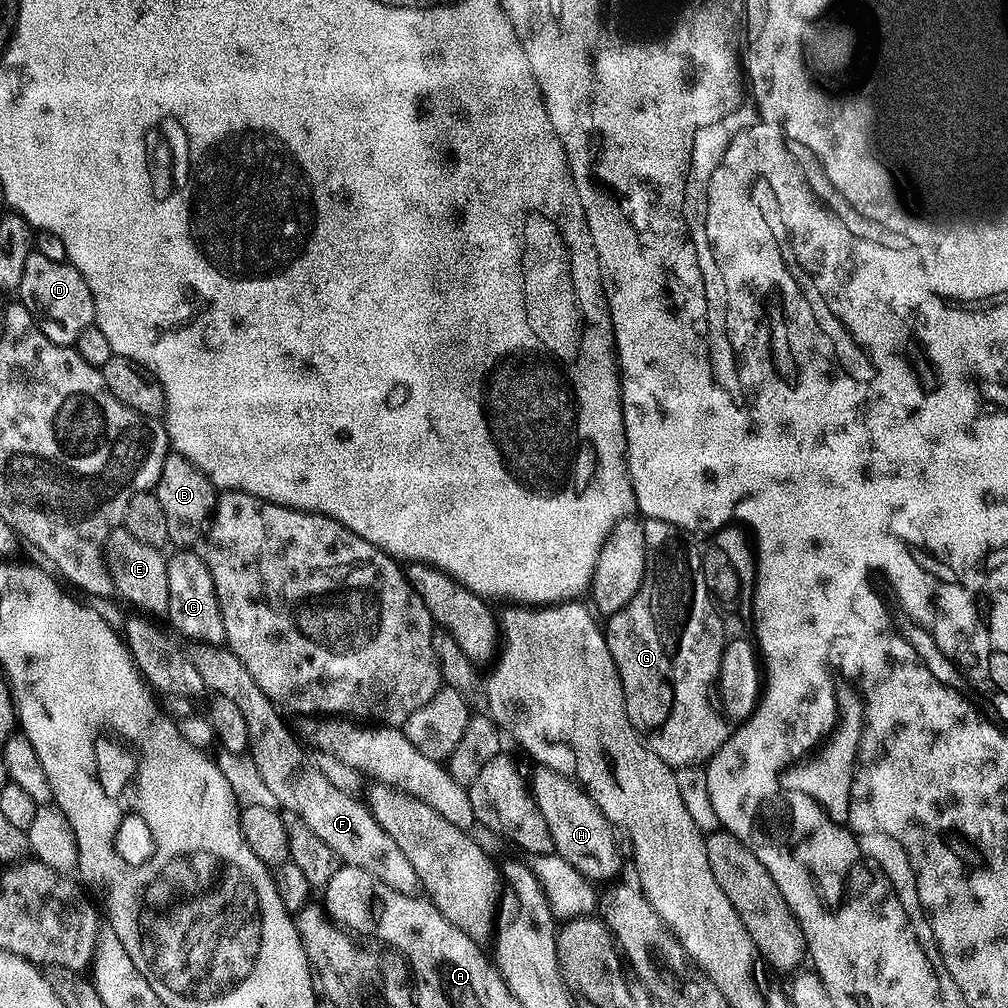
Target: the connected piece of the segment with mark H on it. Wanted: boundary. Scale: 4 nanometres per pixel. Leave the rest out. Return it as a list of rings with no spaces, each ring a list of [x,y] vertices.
[[[540,766],[535,769],[532,780],[530,776],[530,791],[532,797],[536,799],[538,810],[542,810],[542,818],[546,818],[546,826],[550,826],[550,838],[554,838],[556,847],[555,855],[562,857],[574,870],[578,870],[587,880],[593,882],[611,881],[620,872],[622,861],[618,850],[614,846],[614,834],[612,833],[613,825],[602,814],[600,807],[589,798],[588,793],[576,783],[570,776],[563,776],[554,770]]]

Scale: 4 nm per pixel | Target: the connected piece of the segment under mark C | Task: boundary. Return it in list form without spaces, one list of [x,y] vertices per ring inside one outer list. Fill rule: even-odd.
[[[176,550],[173,556],[167,557],[166,578],[170,585],[170,606],[166,613],[169,620],[188,640],[196,640],[200,646],[220,646],[225,643],[222,610],[218,606],[218,594],[214,590],[214,578],[210,578],[210,570],[206,566],[203,555],[196,550]]]

